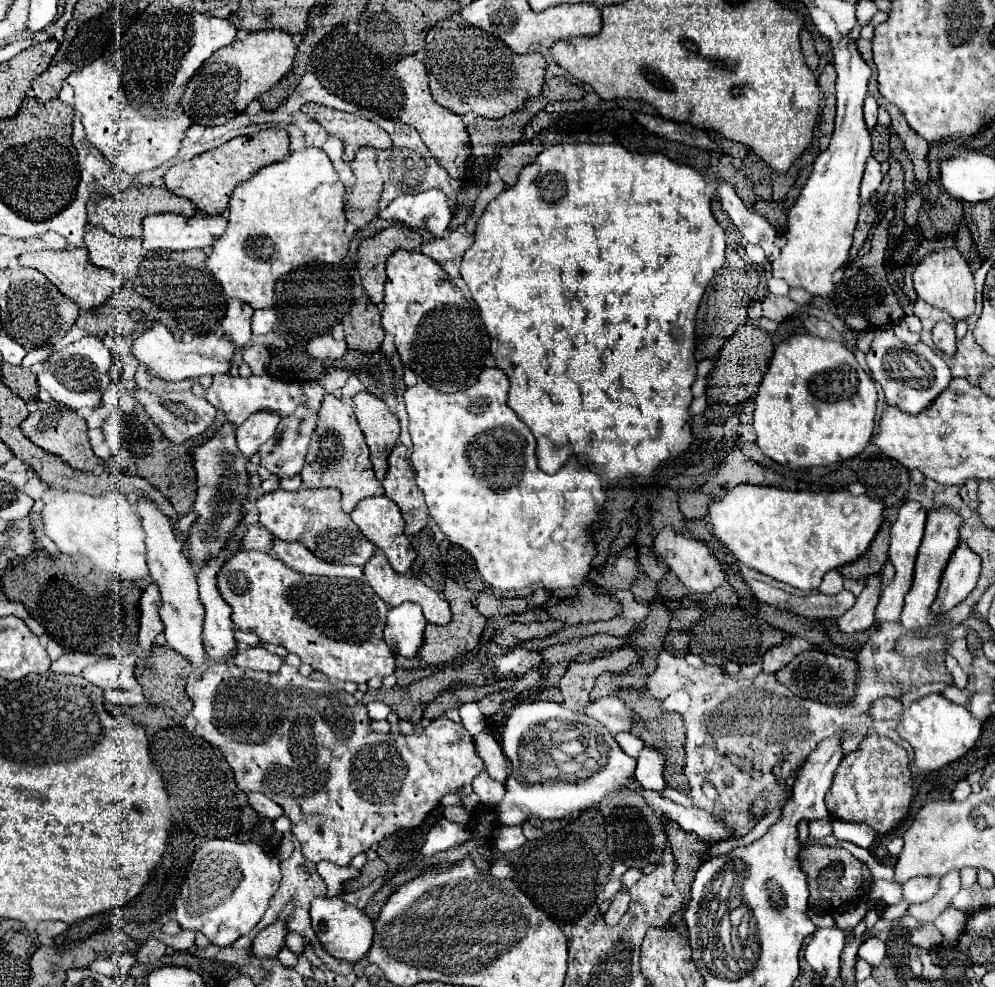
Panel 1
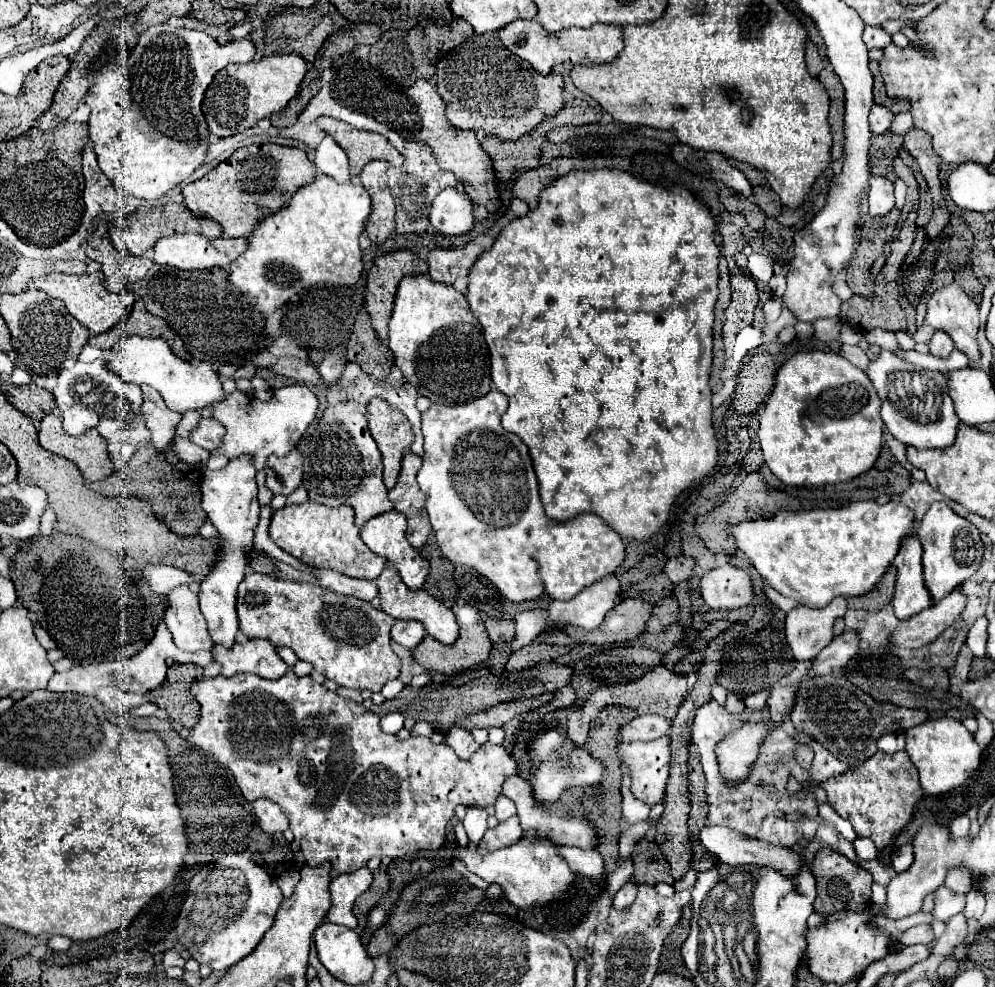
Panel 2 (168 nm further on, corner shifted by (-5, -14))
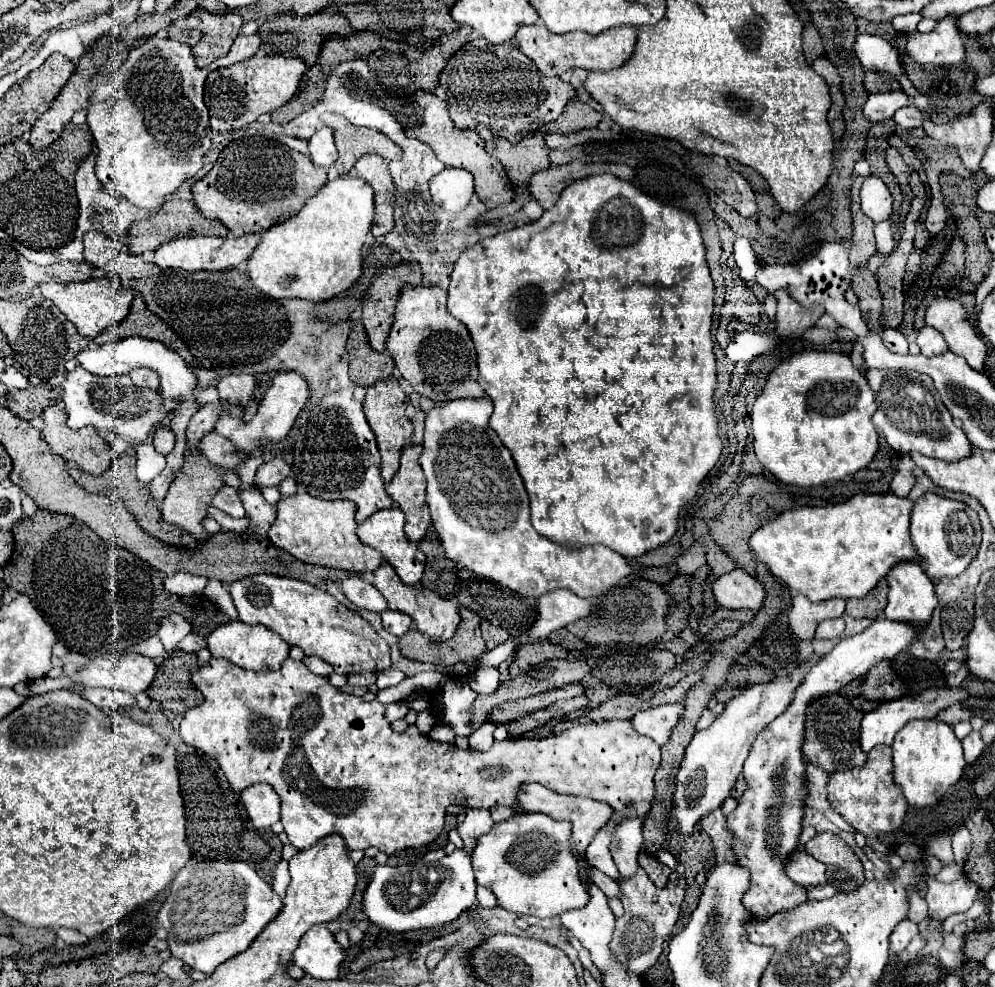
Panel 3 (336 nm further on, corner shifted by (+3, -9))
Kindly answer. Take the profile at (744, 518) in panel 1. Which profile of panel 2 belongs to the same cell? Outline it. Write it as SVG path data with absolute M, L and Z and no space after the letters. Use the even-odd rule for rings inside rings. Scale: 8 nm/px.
M874 500L866 502L852 502L844 508L814 508L814 510L800 510L800 512L780 512L770 520L752 520L740 522L730 528L738 548L750 558L754 568L760 576L780 594L798 600L810 608L826 606L836 596L862 596L876 582L880 576L886 574L894 556L900 550L900 542L914 534L914 512L904 506L902 502L888 502L878 504Z

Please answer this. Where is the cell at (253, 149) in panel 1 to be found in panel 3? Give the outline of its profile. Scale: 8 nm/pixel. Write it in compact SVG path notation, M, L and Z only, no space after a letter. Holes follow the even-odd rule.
M248 139L248 141L232 141L226 147L226 151L220 153L216 165L202 179L198 179L190 187L190 191L194 195L194 205L198 207L198 211L204 217L224 223L228 227L230 235L240 237L244 233L264 231L270 225L276 225L276 223L296 215L302 209L304 201L308 197L312 197L312 193L316 193L316 189L320 189L320 185L324 185L324 183L326 183L326 169L316 167L308 155L298 153L294 149L290 149L286 153L284 145L270 143L266 139Z

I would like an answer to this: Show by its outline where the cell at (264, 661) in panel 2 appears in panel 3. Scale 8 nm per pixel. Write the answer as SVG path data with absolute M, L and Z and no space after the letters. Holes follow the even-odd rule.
M236 619L214 629L206 637L206 641L208 641L208 651L212 653L212 657L232 661L238 667L250 669L250 671L276 671L276 669L280 669L282 661L288 657L288 651L290 651L290 645L286 645L286 641L280 641L280 637L276 633L272 633L268 627L246 625Z

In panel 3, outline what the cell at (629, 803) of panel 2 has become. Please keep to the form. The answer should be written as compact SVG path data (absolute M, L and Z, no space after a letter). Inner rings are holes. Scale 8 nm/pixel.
M612 817L600 831L598 835L592 839L592 843L588 845L586 849L586 857L590 861L590 865L596 865L600 871L604 871L610 879L614 881L620 881L618 877L618 869L612 861L612 855L610 855L610 841L612 841L612 833L616 831L618 823L616 823L616 817Z

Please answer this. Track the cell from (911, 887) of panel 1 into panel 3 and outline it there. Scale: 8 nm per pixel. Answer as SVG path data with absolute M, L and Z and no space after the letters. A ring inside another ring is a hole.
M930 877L926 891L928 915L946 919L948 915L968 911L976 899L976 893L978 893L978 885L974 885L966 877L952 883L938 883Z

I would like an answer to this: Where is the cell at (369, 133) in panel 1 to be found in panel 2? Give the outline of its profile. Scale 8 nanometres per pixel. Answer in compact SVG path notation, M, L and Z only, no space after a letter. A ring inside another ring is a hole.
M326 116L318 118L318 126L326 134L334 136L334 140L348 154L352 176L358 176L362 172L364 164L368 164L372 160L386 160L394 166L402 166L402 162L404 162L402 154L382 134L358 130L358 128L352 128L346 122L326 118Z

